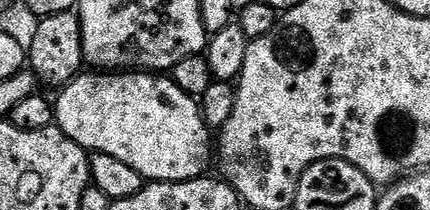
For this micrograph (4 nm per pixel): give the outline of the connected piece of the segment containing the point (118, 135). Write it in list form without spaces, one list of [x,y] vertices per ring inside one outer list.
[[[93,70],[88,74],[77,76],[65,85],[60,89],[61,97],[55,100],[55,124],[67,138],[90,154],[119,158],[119,162],[131,166],[131,170],[149,182],[195,180],[206,175],[209,160],[211,164],[211,129],[201,117],[198,101],[179,90],[172,78],[144,70],[121,70],[116,74]]]

